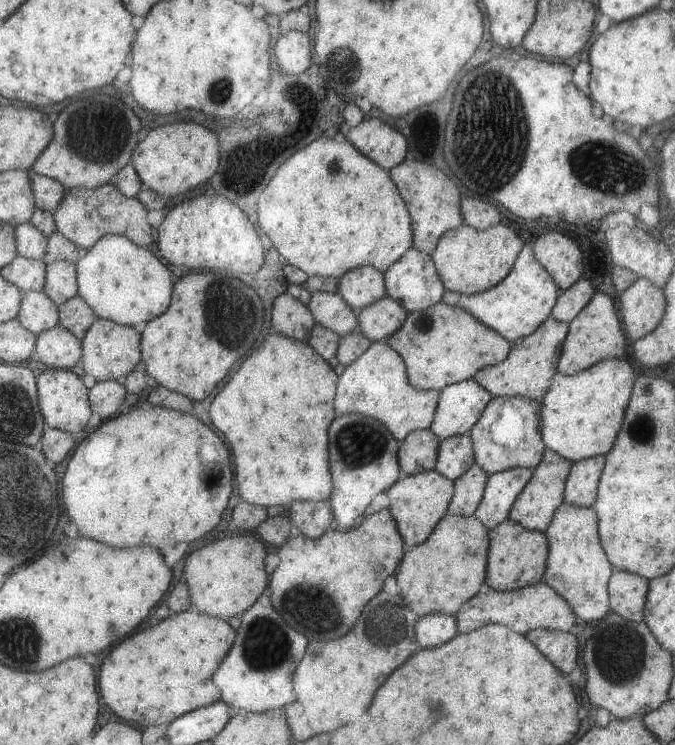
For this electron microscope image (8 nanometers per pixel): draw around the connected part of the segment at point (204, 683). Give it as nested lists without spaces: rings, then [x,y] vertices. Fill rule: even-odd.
[[[193,609],[171,613],[167,620],[153,628],[145,628],[119,644],[101,666],[100,688],[104,702],[123,720],[139,726],[170,725],[176,718],[191,711],[211,706],[222,699],[222,690],[214,681],[223,659],[231,652],[238,630],[224,618],[208,615]]]

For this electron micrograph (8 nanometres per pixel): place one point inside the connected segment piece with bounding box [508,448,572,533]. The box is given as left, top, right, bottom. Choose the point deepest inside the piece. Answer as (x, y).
(536, 502)

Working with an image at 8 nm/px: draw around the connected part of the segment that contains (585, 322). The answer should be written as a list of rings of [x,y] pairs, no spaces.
[[[596,292],[589,302],[568,322],[567,336],[563,339],[557,373],[569,376],[606,358],[621,358],[625,352],[625,336],[621,330],[617,307],[605,293]]]

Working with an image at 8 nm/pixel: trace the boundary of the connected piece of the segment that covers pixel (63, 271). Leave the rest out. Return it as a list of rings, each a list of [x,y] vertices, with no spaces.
[[[55,261],[48,264],[46,285],[43,291],[58,306],[79,295],[78,266],[71,261]]]

